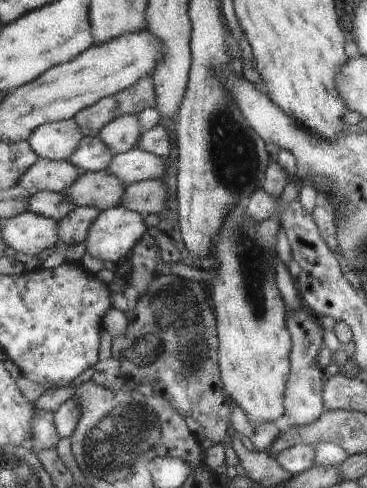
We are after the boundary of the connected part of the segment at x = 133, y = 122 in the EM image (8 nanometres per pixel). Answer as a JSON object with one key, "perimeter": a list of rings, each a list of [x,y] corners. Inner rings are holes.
{"perimeter":[[[126,114],[105,126],[101,136],[108,146],[112,146],[114,152],[127,153],[140,147],[140,140],[144,133],[142,133],[138,116]]]}

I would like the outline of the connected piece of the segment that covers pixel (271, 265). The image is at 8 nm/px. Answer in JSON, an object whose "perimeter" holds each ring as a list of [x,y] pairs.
{"perimeter":[[[246,202],[232,206],[224,218],[224,228],[218,237],[214,254],[220,259],[217,279],[210,292],[218,315],[221,339],[221,370],[227,392],[254,423],[283,422],[286,410],[288,366],[293,343],[286,322],[286,306],[276,288],[276,236],[280,225],[268,219],[256,222],[246,212]]]}

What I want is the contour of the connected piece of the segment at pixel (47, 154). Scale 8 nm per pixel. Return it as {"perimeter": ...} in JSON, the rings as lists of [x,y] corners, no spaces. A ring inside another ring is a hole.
{"perimeter":[[[76,118],[40,126],[29,138],[41,158],[69,161],[80,148],[84,134]]]}

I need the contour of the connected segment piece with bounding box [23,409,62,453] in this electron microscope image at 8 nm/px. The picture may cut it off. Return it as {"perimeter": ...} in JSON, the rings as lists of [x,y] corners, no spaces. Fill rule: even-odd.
{"perimeter":[[[45,409],[38,410],[33,426],[33,437],[24,442],[24,447],[36,453],[56,449],[62,437],[55,422],[55,414]]]}

